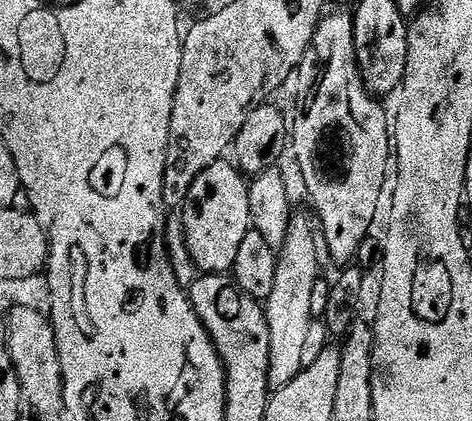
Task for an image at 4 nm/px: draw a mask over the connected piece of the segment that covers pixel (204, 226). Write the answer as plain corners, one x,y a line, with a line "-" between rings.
223,159
221,161
217,161
216,163
212,163
212,167
208,167
198,176
198,178
196,179
196,183
192,183
192,191
188,191
188,199
184,206
184,212
181,214
181,216
183,215
182,221
184,224
186,224
186,235
184,234
185,252
188,254
189,260
191,257
191,259
194,260
200,268
202,268
201,272
203,274
229,274
231,270
233,270
234,264
236,263
236,255
240,252
240,247
244,243
244,235
248,235
252,231
252,222
250,219
250,202
252,200
251,186
248,184
247,178
240,172
239,166
234,163
232,163
232,165
229,165
228,162
229,160

